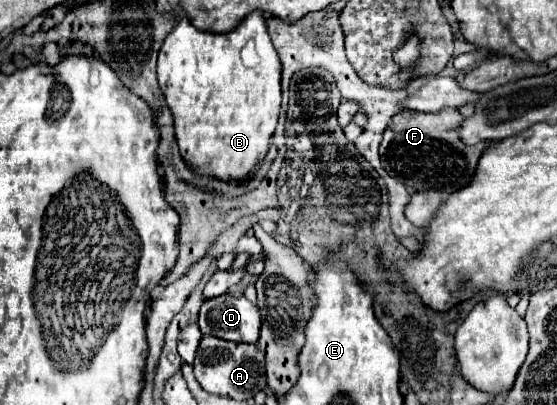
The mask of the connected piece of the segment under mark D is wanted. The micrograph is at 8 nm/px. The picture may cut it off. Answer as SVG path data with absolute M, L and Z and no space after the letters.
M234 291L208 299L200 307L200 331L226 341L256 343L260 323L262 319L258 307Z

